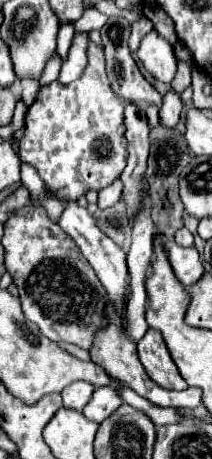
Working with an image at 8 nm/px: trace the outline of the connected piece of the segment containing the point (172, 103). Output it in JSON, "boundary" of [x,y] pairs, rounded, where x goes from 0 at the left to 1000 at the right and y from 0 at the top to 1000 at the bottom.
{"boundary":[[[797,196],[797,200],[769,209],[769,231],[759,231],[759,240],[750,240],[750,257],[759,257],[759,266],[769,266],[788,279],[816,279],[816,275],[844,266],[854,240],[863,240],[854,209],[844,209],[825,196]]]}

